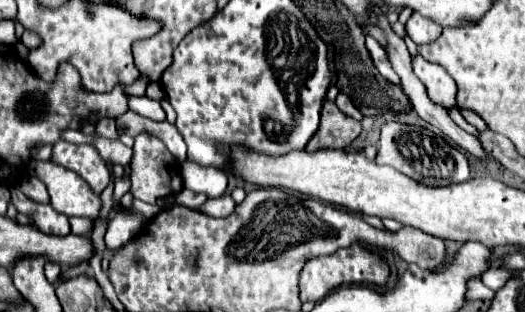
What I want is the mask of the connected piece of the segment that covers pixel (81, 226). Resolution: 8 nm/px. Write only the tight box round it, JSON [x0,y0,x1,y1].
[69,217,93,235]

